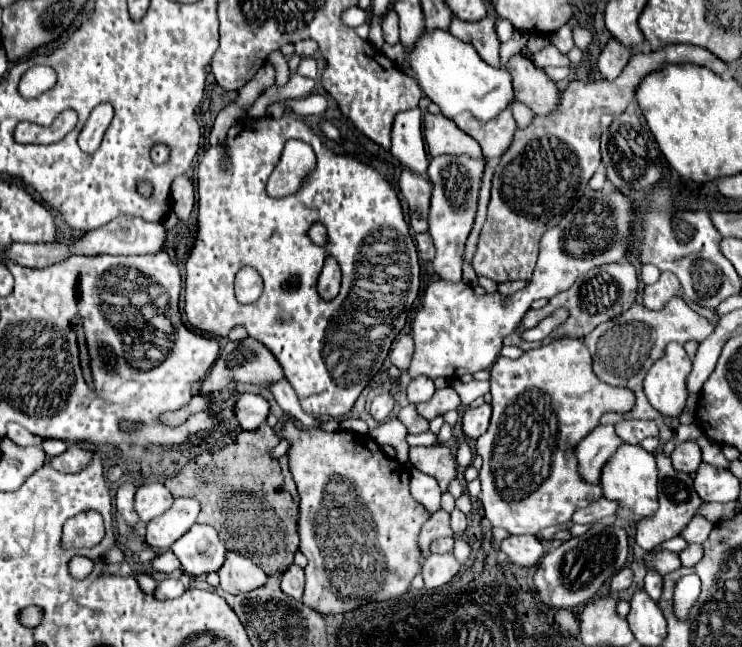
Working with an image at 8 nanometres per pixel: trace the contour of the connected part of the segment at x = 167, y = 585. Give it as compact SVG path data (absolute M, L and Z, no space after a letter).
M166 578L162 582L158 582L156 590L154 590L154 598L158 600L168 600L168 598L176 598L184 592L184 586L180 580L174 580L174 578Z

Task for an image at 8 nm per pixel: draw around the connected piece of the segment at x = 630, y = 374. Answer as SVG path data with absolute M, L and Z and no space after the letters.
M672 298L658 312L656 310L646 310L646 306L642 306L640 302L634 302L630 306L630 310L622 312L618 318L610 320L610 322L604 322L602 326L594 328L594 332L590 332L584 338L584 344L588 346L588 350L592 354L594 374L606 384L622 386L622 388L632 390L634 396L636 396L636 402L634 402L630 412L624 412L624 414L606 412L602 416L600 424L618 424L620 420L630 420L630 418L656 420L660 416L660 412L650 406L650 402L646 400L644 392L642 392L642 380L644 380L646 372L664 354L666 344L670 344L670 342L686 344L690 340L702 342L712 332L714 332L714 324L710 324L704 316L694 312L682 298Z

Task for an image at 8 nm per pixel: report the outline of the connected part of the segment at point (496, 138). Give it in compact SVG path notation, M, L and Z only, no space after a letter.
M504 110L498 118L490 122L482 122L472 114L460 114L458 118L454 118L454 122L458 124L458 128L462 128L466 134L478 140L486 160L500 158L508 150L516 132L516 122L510 110Z

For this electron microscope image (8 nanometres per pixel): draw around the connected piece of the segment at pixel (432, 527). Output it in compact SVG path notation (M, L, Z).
M438 510L436 514L432 514L430 520L422 526L422 532L418 536L418 546L420 546L420 552L422 552L422 560L430 554L430 544L436 538L450 536L450 532L452 532L452 528L450 528L450 514L444 512L444 510Z

